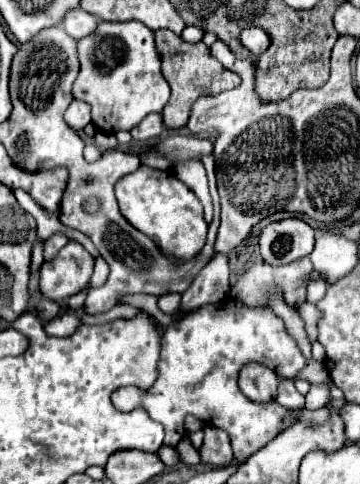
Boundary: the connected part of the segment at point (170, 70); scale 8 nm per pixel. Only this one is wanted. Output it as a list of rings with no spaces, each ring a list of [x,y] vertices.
[[[157,31],[155,33],[155,45],[161,57],[161,69],[163,69],[163,77],[167,79],[169,87],[171,87],[171,99],[163,109],[163,121],[169,129],[181,129],[187,125],[189,119],[189,111],[193,101],[199,95],[207,95],[207,93],[221,93],[225,89],[235,89],[241,79],[237,73],[225,69],[217,59],[211,57],[209,47],[199,41],[199,43],[185,43],[179,35],[175,35],[173,31]]]

